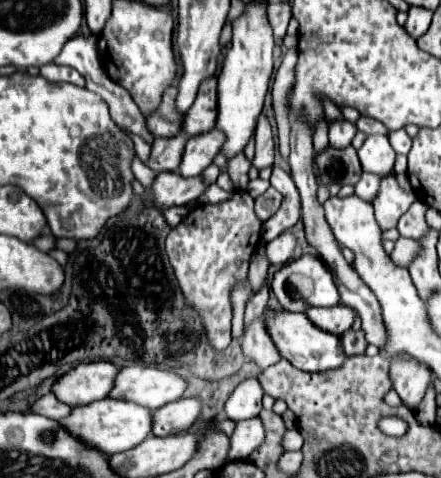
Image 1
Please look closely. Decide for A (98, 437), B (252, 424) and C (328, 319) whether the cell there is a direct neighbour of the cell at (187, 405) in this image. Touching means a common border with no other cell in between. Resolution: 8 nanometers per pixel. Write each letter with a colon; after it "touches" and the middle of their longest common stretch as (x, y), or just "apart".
A: touches (153, 422)
B: apart
C: apart

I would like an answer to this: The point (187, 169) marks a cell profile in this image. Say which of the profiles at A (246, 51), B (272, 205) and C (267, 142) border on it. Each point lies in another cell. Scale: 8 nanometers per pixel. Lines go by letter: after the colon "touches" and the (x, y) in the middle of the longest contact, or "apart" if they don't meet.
A: touches (223, 137)
B: apart
C: apart

